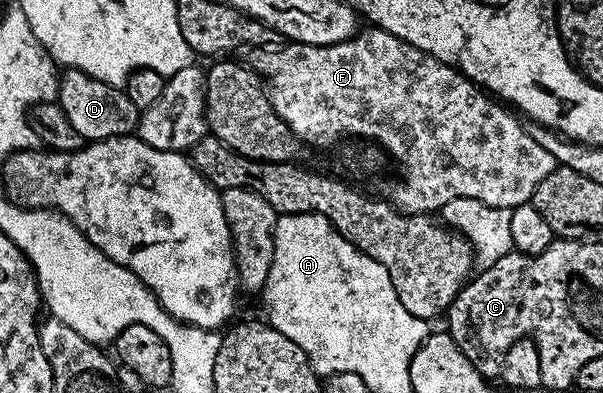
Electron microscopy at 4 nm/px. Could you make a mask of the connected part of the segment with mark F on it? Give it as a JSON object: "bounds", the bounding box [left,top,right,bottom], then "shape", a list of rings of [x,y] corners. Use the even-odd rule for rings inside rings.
{"bounds":[247,28,555,214],"shape":[[[362,28],[356,35],[334,45],[303,45],[299,41],[289,41],[281,43],[285,45],[269,45],[266,49],[257,47],[250,52],[254,53],[247,58],[248,64],[261,78],[267,79],[269,102],[279,115],[279,119],[283,119],[283,123],[287,123],[289,130],[296,135],[298,142],[305,144],[306,141],[309,145],[329,145],[336,137],[345,137],[348,133],[357,137],[353,139],[372,139],[385,150],[390,158],[394,157],[405,168],[405,181],[395,182],[387,194],[388,200],[402,213],[432,214],[434,211],[440,211],[448,201],[456,197],[479,199],[491,207],[508,210],[515,208],[516,205],[526,204],[532,198],[535,187],[539,187],[539,183],[543,183],[543,179],[547,179],[547,175],[555,167],[555,162],[552,155],[543,151],[543,147],[539,147],[539,143],[535,143],[535,139],[531,139],[524,124],[520,120],[517,122],[512,117],[514,114],[508,108],[498,104],[488,92],[482,91],[464,73],[458,73],[453,66],[444,65],[443,62],[435,60],[431,54],[416,49],[414,45],[391,35],[386,29],[365,28]]]}

